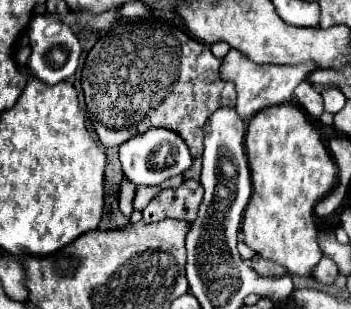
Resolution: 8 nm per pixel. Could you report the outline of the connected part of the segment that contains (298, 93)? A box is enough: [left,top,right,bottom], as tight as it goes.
[295,83,323,117]

